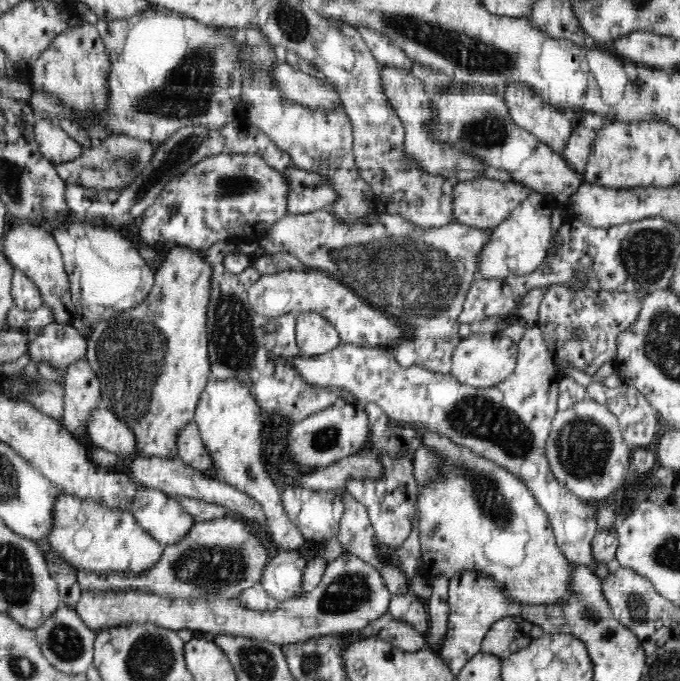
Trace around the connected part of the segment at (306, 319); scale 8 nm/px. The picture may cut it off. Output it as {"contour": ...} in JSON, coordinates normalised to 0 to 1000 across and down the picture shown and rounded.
{"contour":[[[466,458],[437,463],[434,495],[441,520],[450,524],[478,520],[501,505],[496,482]]]}

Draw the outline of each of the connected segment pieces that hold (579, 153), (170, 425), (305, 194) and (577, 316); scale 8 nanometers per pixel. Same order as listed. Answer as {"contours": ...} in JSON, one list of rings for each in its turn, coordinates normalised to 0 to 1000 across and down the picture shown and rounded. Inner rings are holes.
{"contours":[[[[850,160],[843,164],[841,200],[835,203],[826,229],[847,253],[857,256],[865,239],[869,211],[884,191],[897,178],[872,164]]],[[[250,360],[250,370],[243,374],[243,385],[226,404],[226,420],[218,438],[203,448],[197,455],[184,455],[174,460],[156,473],[131,477],[131,495],[128,496],[128,532],[134,542],[143,549],[149,564],[149,590],[150,596],[171,609],[174,617],[185,621],[199,640],[199,665],[209,671],[232,670],[243,674],[263,673],[263,661],[259,656],[262,640],[271,631],[274,623],[285,618],[285,605],[290,604],[291,590],[296,587],[296,576],[301,573],[303,564],[310,554],[307,514],[304,511],[304,443],[307,442],[307,404],[309,388],[299,382],[293,366],[282,366],[274,361]]],[[[429,244],[416,256],[428,267],[422,308],[426,313],[453,313],[474,305],[485,305],[497,283],[485,276],[475,258],[450,254]]],[[[809,417],[803,420],[803,432],[793,449],[788,479],[796,485],[801,507],[816,526],[828,526],[847,543],[860,546],[863,552],[876,549],[879,540],[885,540],[888,532],[904,532],[907,521],[909,492],[931,476],[940,455],[943,454],[943,433],[924,432],[921,429],[878,429],[871,424],[856,423],[856,427],[837,426],[828,417]],[[838,488],[854,488],[854,498],[844,498]]]]}

